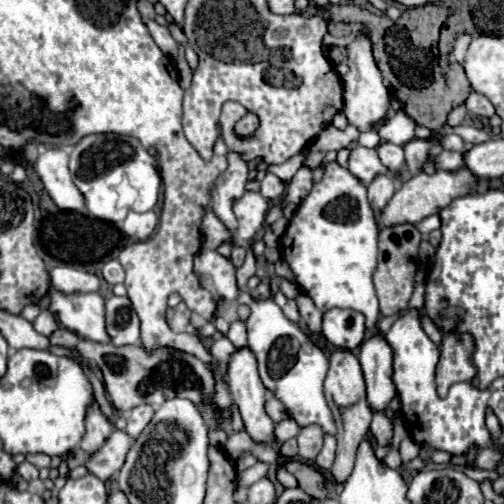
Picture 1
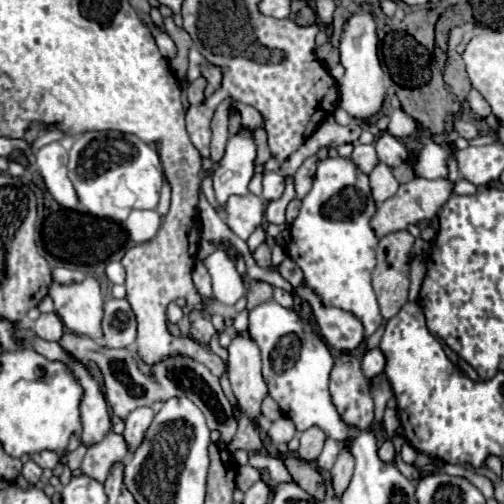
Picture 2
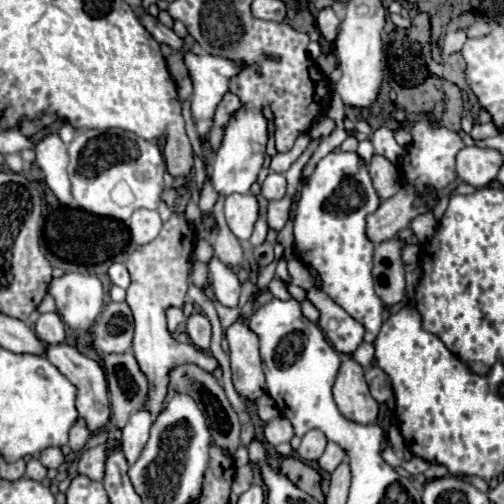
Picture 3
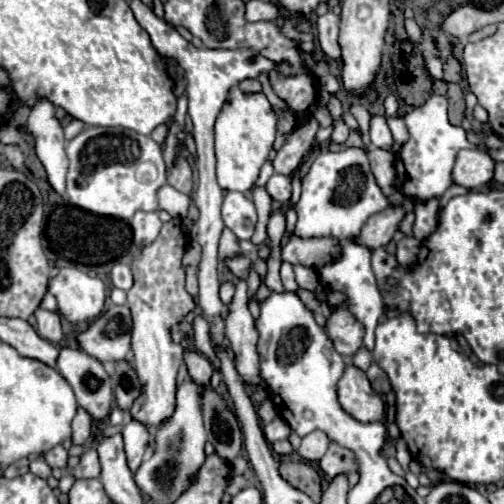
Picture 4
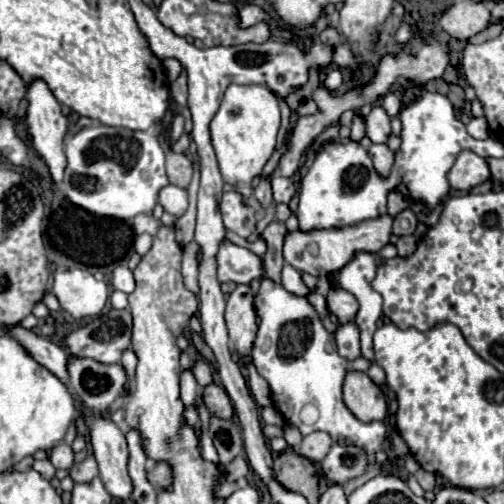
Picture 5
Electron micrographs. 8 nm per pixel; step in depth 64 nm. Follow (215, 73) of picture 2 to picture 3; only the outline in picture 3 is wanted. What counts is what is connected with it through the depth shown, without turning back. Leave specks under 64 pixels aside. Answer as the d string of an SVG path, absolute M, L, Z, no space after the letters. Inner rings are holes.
M188 50L184 54L184 64L186 64L190 80L192 80L192 98L190 98L190 104L192 104L192 118L196 122L196 132L200 136L202 154L204 154L204 158L208 162L212 162L214 150L210 146L210 130L212 130L212 124L214 124L216 108L222 102L224 94L228 92L230 78L240 74L246 68L246 62L234 62L234 60L228 60L224 56L212 56L212 54L194 54L194 52Z

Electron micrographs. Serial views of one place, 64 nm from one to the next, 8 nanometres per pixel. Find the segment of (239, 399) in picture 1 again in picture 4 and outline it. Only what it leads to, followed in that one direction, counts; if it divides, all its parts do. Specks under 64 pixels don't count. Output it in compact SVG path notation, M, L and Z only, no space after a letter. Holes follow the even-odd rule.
M240 280L236 286L236 294L228 304L226 338L230 340L238 374L246 384L254 386L254 384L260 384L262 380L258 374L258 356L256 356L258 330L248 308L248 300L250 296L248 296L246 282Z

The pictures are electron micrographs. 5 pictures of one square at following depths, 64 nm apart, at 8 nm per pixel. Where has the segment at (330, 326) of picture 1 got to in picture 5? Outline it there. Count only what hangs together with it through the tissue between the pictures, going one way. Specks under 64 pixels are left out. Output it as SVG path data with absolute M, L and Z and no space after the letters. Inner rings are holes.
M344 324L336 332L336 342L338 342L338 352L346 360L356 360L360 358L360 336L356 324Z

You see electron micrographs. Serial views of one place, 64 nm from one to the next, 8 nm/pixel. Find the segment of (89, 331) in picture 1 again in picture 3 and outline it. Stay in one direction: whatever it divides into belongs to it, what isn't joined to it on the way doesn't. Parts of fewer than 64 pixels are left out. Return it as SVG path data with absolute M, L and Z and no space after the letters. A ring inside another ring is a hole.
M64 272L50 282L48 292L56 300L60 318L76 330L90 330L104 304L102 282L92 274Z

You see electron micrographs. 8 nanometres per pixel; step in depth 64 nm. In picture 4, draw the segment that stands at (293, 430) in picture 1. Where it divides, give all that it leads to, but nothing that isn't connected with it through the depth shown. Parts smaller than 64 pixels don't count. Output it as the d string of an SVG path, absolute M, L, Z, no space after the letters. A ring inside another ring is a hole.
M276 418L274 422L270 422L270 424L264 426L264 436L266 436L266 440L268 440L270 444L276 442L276 440L286 440L288 434L290 434L288 422L282 420L282 418Z

